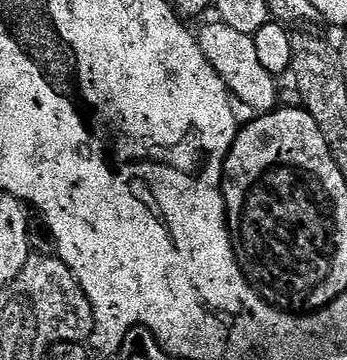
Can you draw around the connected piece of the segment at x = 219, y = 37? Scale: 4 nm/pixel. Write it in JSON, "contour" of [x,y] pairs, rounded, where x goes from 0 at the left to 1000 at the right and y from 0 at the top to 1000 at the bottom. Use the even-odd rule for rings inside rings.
{"contour":[[[617,58],[571,86],[571,106],[582,147],[599,161],[605,181],[617,181],[617,192],[640,214],[646,233],[689,283],[695,275],[709,294],[729,297],[729,311],[738,314],[798,306],[810,283],[804,281],[807,242],[795,233],[804,228],[798,211],[784,208],[746,175],[744,139],[735,133],[729,100],[686,92],[646,61]]]}

